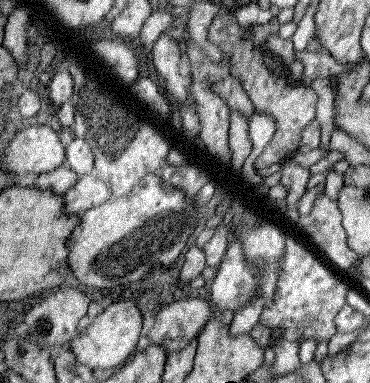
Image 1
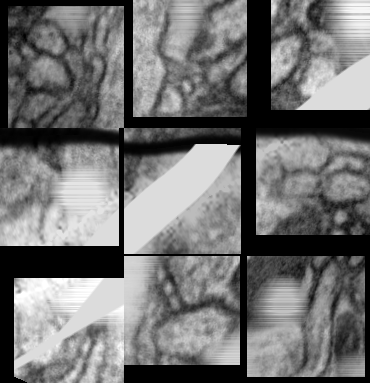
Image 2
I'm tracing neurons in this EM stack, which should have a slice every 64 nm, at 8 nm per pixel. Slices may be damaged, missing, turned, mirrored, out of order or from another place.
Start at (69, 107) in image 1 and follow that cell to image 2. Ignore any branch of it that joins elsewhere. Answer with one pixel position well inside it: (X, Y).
(339, 214)

